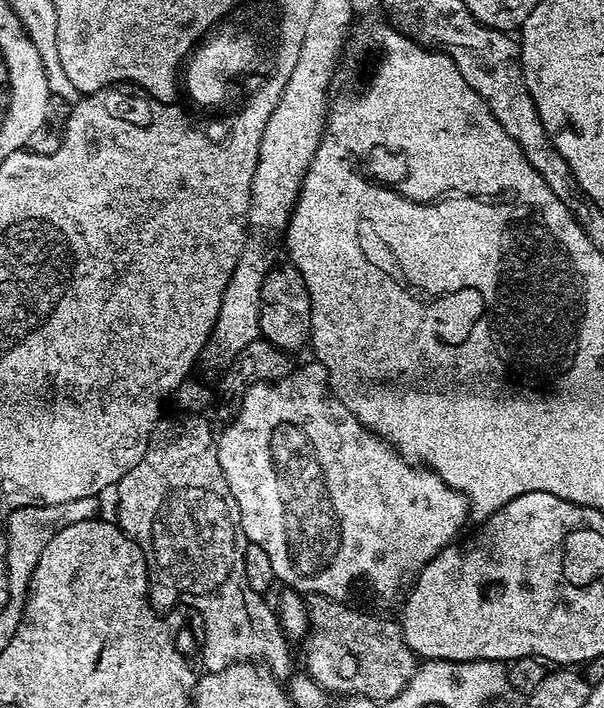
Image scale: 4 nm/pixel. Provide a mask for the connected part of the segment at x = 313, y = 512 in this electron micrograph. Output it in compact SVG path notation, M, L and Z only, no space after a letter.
M311 362L312 364L304 364L301 366L293 367L292 371L288 375L282 377L282 379L275 383L256 383L250 386L238 400L240 409L236 412L236 417L229 422L224 428L224 433L220 436L220 441L216 444L216 464L220 467L220 472L224 475L223 487L226 489L227 495L234 498L236 503L236 513L240 515L240 531L243 539L248 544L257 544L262 546L262 550L266 550L266 555L270 557L270 566L274 566L274 574L277 581L281 585L287 586L289 589L295 589L301 594L315 594L317 596L331 596L333 598L344 598L344 595L348 592L348 587L359 578L360 572L366 569L372 568L372 588L380 596L392 596L400 588L400 583L404 580L404 575L407 572L411 574L419 573L421 568L427 566L434 559L437 554L447 548L449 544L453 543L461 535L460 531L464 528L464 523L469 523L470 520L470 505L468 499L465 498L458 490L454 490L446 482L442 482L442 478L437 472L433 472L431 468L425 467L412 467L409 472L406 472L406 484L404 484L404 492L402 492L402 502L404 506L400 508L398 502L392 502L386 512L382 512L382 538L384 540L376 540L376 556L366 556L366 558L358 558L356 562L336 562L334 566L330 566L326 572L322 572L318 576L318 572L312 572L312 578L308 580L308 570L306 570L306 564L304 564L304 552L308 550L308 544L304 540L320 540L324 532L324 528L330 528L330 518L336 520L336 514L332 512L332 500L326 498L326 510L320 506L320 478L318 478L318 468L316 464L401 464L404 457L392 447L391 444L386 443L385 440L381 440L379 436L374 432L368 431L367 428L361 426L356 418L350 414L350 410L346 410L346 406L342 406L342 402L337 396L332 393L332 388L328 384L328 371L323 368L318 362Z

